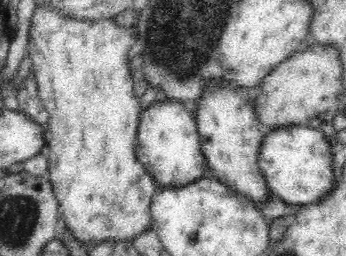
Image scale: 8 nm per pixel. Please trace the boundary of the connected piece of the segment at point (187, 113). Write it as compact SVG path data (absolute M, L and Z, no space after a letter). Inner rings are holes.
M160 96L141 111L136 155L160 187L180 187L209 173L193 108L178 99Z

